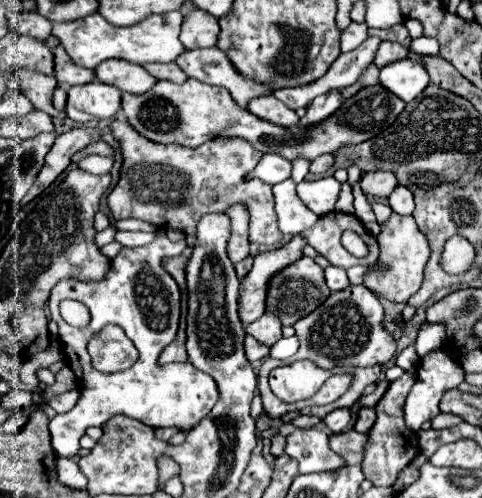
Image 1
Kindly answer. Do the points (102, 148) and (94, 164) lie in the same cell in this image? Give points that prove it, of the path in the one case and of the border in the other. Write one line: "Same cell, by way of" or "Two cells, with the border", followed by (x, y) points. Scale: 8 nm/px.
Two cells, with the border (78, 164), (81, 160), (83, 160), (83, 158), (88, 158), (92, 155), (113, 158)

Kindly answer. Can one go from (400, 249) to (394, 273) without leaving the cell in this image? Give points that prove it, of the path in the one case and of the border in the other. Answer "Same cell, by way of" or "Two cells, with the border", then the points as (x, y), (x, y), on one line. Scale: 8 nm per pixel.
Same cell, by way of (397, 261)

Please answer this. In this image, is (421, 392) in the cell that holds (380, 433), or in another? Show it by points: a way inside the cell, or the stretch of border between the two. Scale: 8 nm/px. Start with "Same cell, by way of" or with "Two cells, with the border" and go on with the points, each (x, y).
Two cells, with the border (416, 369), (415, 384), (413, 384), (404, 405), (405, 424), (412, 433), (416, 433)

